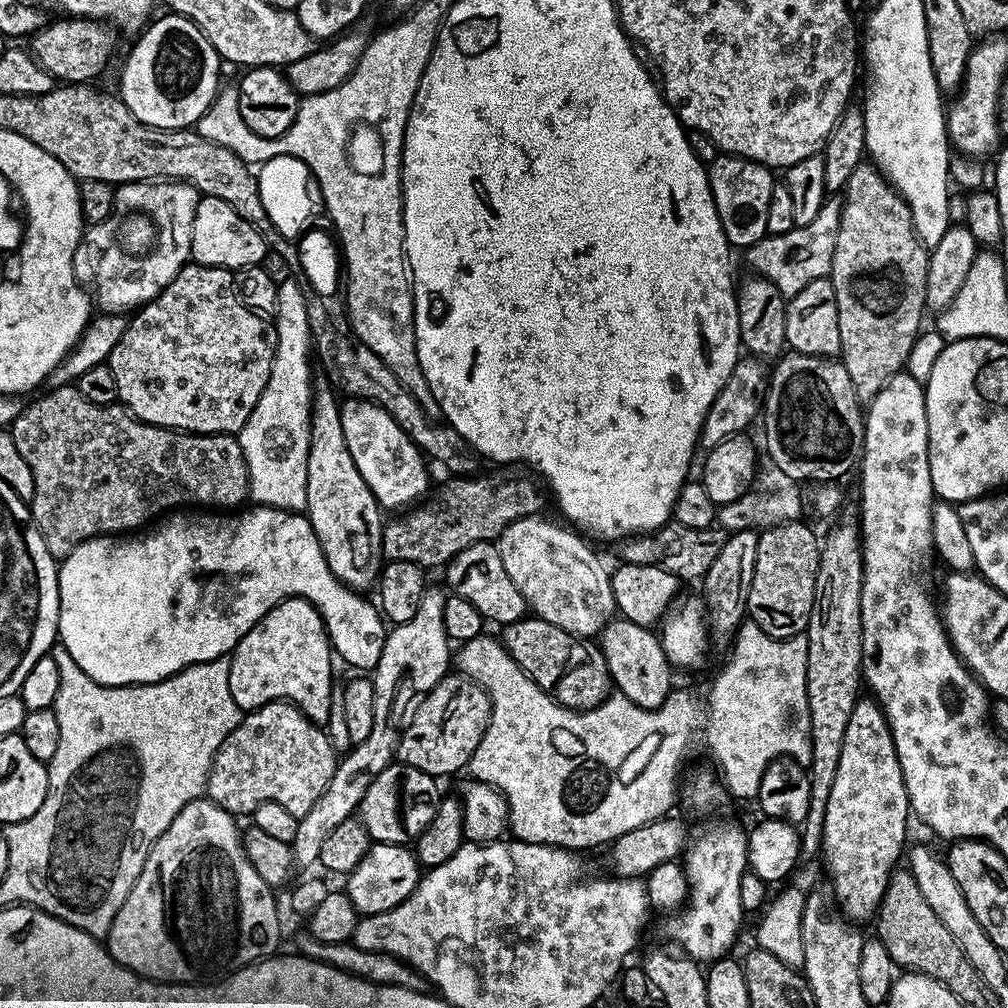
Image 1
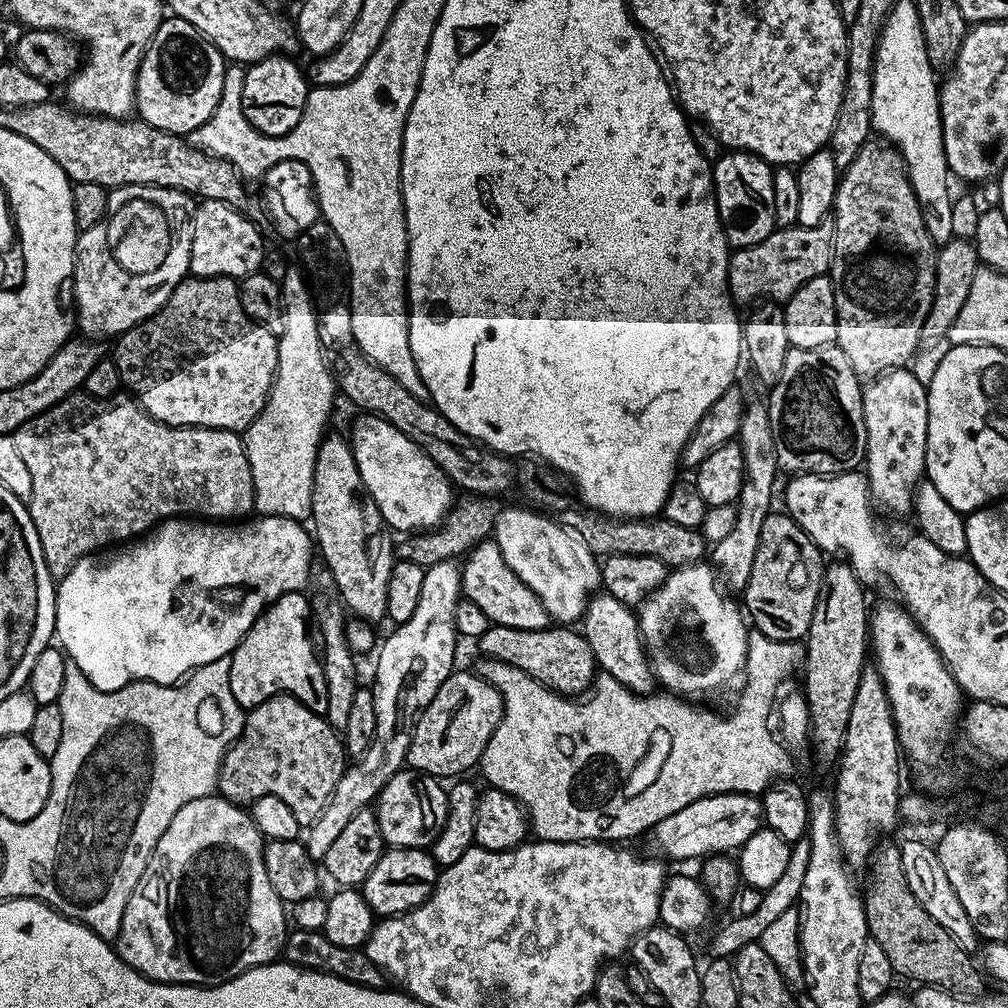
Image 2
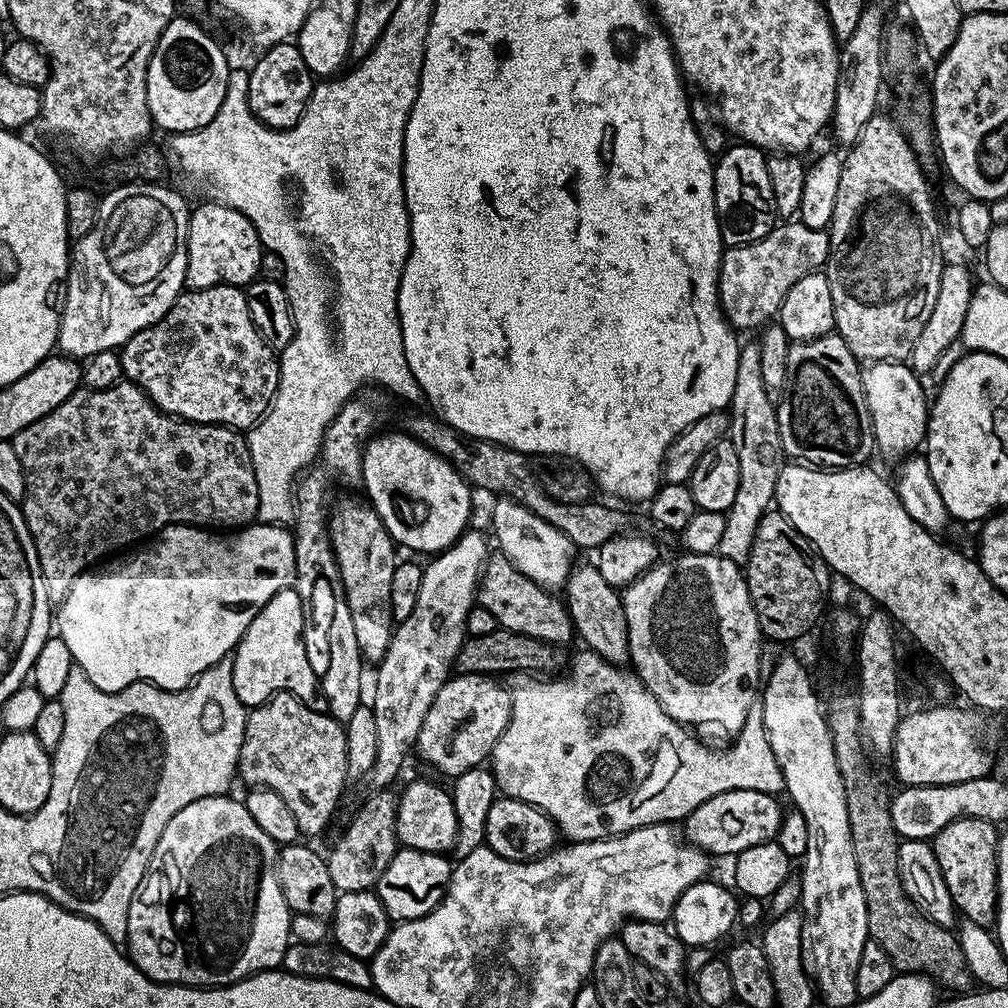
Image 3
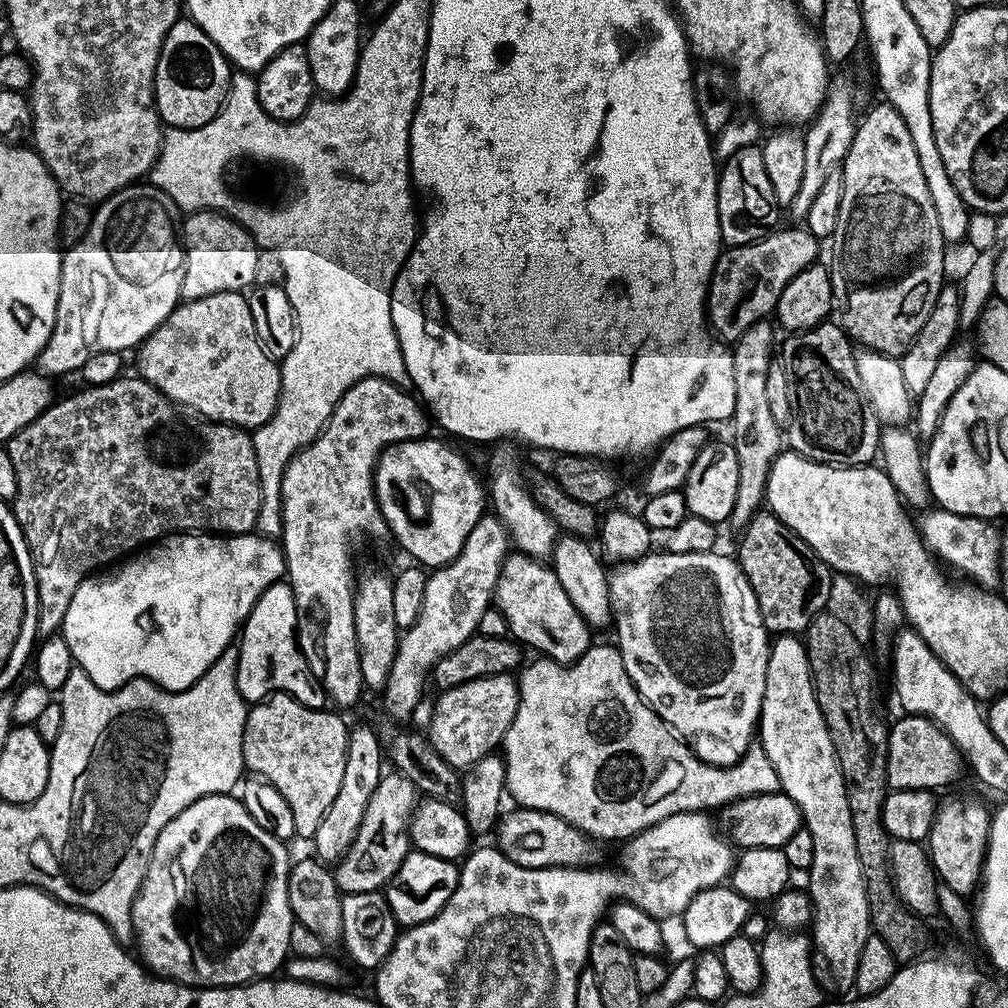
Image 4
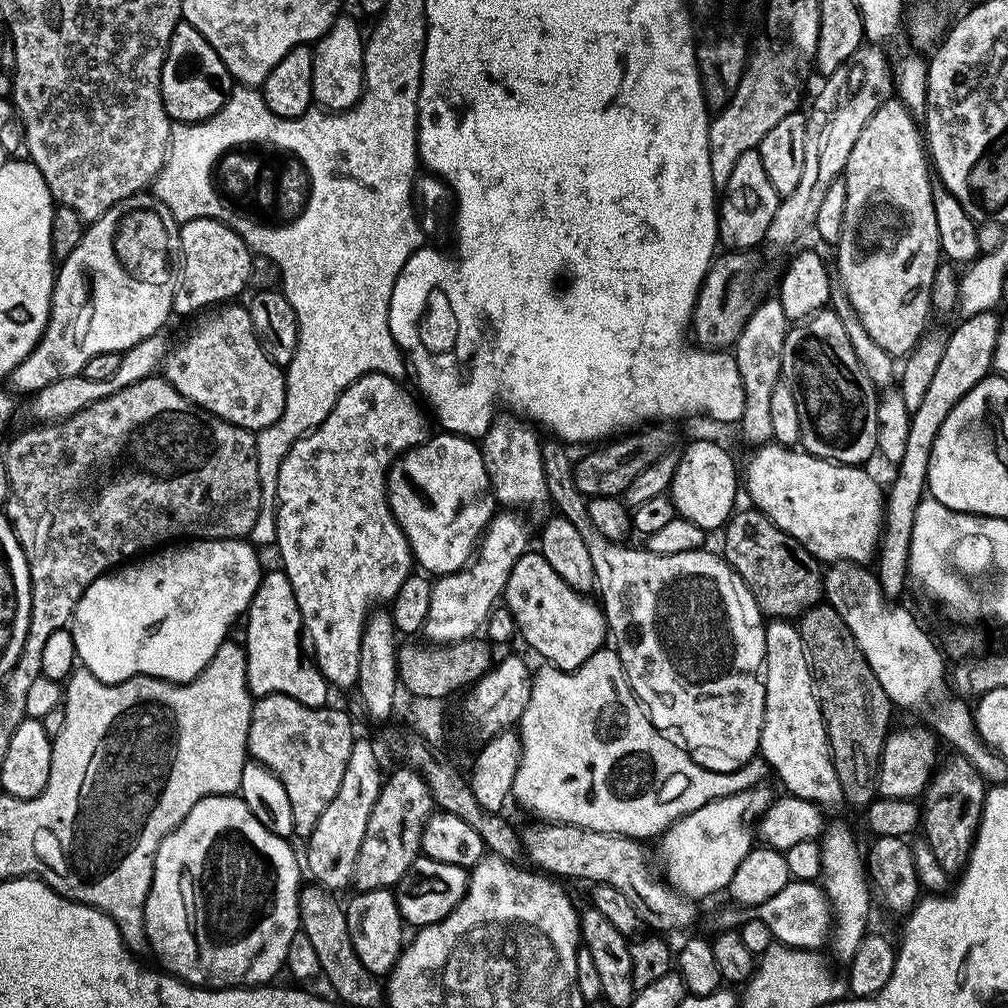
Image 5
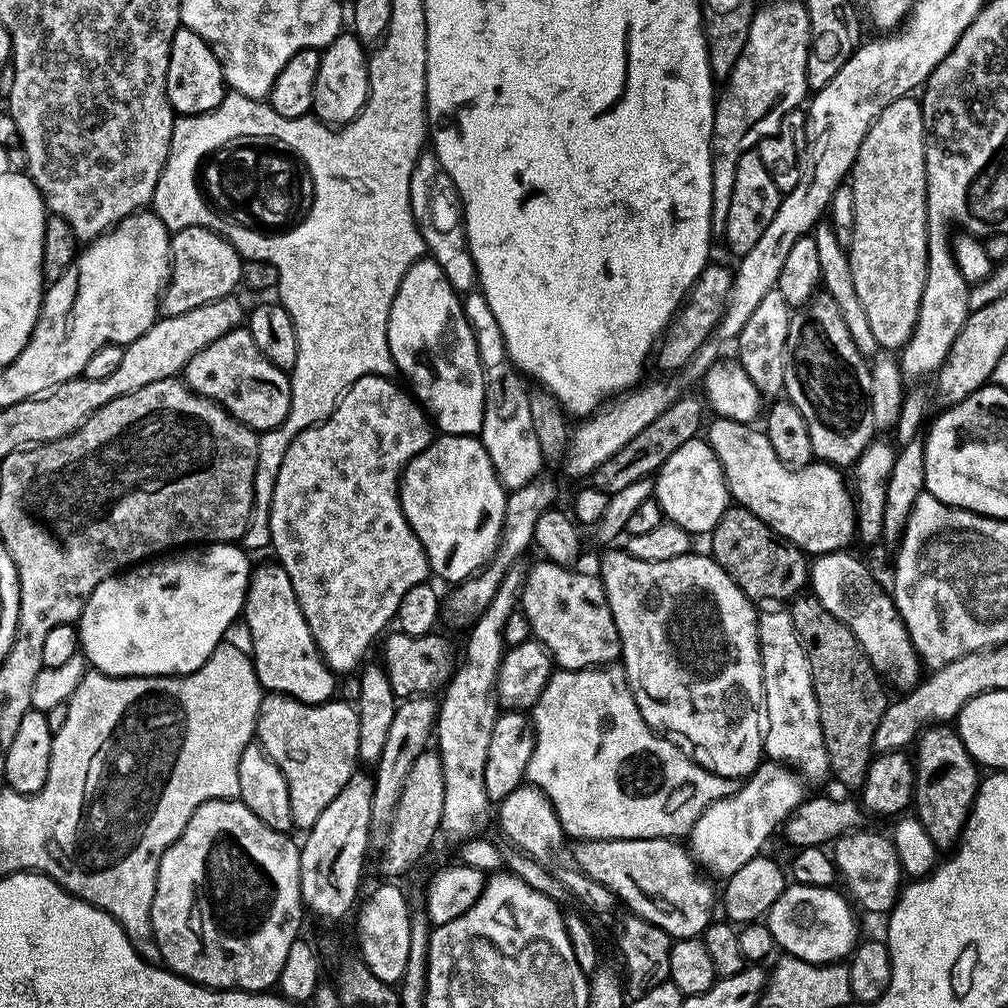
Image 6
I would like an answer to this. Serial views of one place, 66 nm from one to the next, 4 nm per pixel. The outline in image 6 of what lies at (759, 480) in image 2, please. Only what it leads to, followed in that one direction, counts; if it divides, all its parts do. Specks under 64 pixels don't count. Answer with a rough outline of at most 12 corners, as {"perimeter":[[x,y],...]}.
{"perimeter":[[773,290],[734,344],[738,363],[768,398],[784,392],[793,315]]}

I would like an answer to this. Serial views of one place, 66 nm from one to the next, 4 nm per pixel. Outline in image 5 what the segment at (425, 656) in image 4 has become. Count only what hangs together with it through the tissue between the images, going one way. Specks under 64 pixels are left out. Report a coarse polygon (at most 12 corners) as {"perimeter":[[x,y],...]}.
{"perimeter":[[497,511],[470,566],[433,581],[425,641],[483,629],[529,521]]}

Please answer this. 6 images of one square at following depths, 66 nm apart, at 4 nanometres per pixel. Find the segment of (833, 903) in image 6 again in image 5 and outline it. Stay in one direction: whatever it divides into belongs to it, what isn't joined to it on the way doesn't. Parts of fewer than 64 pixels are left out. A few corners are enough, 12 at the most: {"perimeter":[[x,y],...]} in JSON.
{"perimeter":[[793,879],[766,902],[724,908],[717,927],[762,921],[777,943],[822,948],[833,923],[815,881]]}

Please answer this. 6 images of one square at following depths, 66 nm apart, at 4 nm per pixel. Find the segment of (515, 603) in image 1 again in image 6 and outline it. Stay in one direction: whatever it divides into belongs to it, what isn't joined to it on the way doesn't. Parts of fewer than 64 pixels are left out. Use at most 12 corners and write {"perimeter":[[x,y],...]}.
{"perimeter":[[541,559],[519,611],[561,669],[620,660],[599,575]]}

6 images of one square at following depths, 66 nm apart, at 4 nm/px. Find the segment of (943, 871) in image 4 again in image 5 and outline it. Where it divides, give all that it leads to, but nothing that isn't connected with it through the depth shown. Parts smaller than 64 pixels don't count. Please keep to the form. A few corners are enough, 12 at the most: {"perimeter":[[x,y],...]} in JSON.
{"perimeter":[[952,754],[922,793],[922,836],[942,870],[963,872],[985,780]]}

